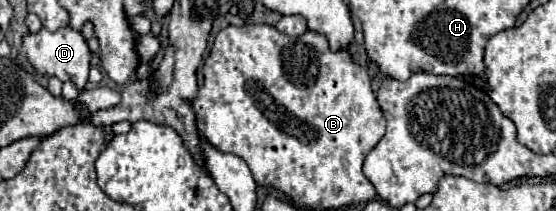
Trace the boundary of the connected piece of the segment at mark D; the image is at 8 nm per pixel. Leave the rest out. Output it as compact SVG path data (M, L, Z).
M41 28L39 32L27 32L21 38L21 48L37 74L47 76L47 78L57 76L61 82L73 82L79 92L85 90L91 52L89 52L89 46L83 40L81 32L77 32L73 28L59 28L57 32L49 32L47 28Z

